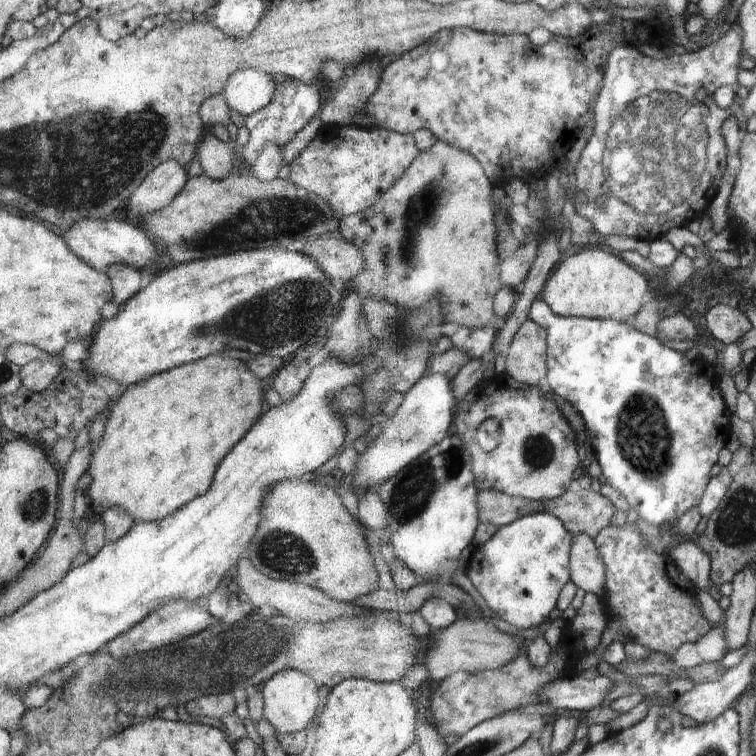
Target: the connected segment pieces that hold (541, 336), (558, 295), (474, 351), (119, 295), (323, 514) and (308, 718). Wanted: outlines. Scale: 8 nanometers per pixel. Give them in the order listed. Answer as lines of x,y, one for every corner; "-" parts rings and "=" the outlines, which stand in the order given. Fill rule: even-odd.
528,319
516,331
506,356
505,371
522,384
544,383
548,369
548,334
544,326
=
592,248
558,263
539,298
560,316
627,323
643,308
646,292
648,284
640,272
622,262
620,256
=
460,326
451,336
454,347
462,349
470,359
481,359
487,352
493,351
494,340
498,332
492,328
471,329
=
115,264
109,269
112,284
115,286
116,304
128,303
142,290
142,270
129,264
=
312,478
288,480
280,482
279,485
272,486
271,492
267,495
263,504
263,518
264,522
259,525
258,532
255,534
254,540
248,545
246,550
246,556
254,563
254,568
261,572
268,578
275,578
276,580
287,580
291,583
310,584
314,588
320,588
320,590
330,596
332,600
344,601
345,603
352,603
362,597
368,597
368,594
374,593
378,590
378,571
376,571
375,555
372,554
371,543
367,541
367,533
364,530
364,526
359,519
355,517
346,507
343,499
337,491
332,490
330,486
314,480
=
282,670
276,673
270,681
265,682
263,695
263,718
270,722
278,734
292,734
303,731
314,720
318,710
318,692
311,675
300,670

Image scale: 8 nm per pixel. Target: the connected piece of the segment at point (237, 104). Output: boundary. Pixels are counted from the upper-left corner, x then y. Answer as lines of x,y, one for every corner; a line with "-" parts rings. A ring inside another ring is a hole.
246,68
233,74
224,93
233,110
250,116
272,102
276,85
272,74

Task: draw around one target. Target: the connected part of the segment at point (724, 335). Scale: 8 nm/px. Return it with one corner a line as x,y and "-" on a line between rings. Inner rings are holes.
716,305
706,315
708,330
722,344
732,344
740,340
750,330
752,323
746,313
728,305

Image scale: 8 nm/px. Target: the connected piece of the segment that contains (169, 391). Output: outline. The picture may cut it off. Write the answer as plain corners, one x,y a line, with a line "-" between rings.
210,356
129,386
123,397
112,404
106,434
91,459
94,476
94,484
88,490
91,500
108,509
126,509
137,521
152,522
168,518
199,496
206,496
214,486
222,460
262,414
260,394
260,382
246,370
244,362
224,356

